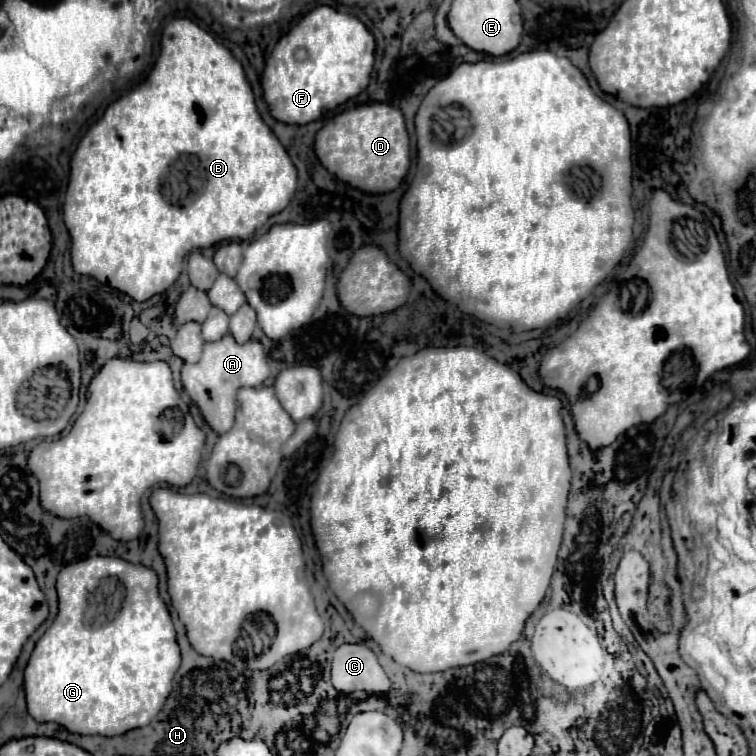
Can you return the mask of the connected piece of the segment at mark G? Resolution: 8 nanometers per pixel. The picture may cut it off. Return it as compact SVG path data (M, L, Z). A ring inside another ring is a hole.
M98 556L64 566L58 574L56 590L60 600L58 616L36 642L24 670L24 690L30 716L34 716L38 722L56 722L76 734L118 736L128 730L148 726L152 718L162 710L172 690L172 678L180 666L176 630L170 612L158 592L158 574L142 564ZM106 576L116 576L124 582L124 608L114 608L114 618L98 618L98 614L110 614L110 608L98 610L90 608L88 604L88 596Z

